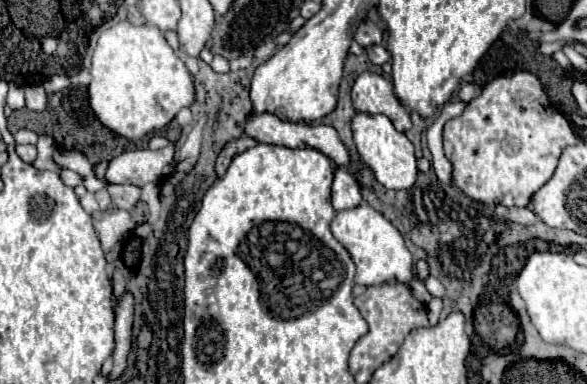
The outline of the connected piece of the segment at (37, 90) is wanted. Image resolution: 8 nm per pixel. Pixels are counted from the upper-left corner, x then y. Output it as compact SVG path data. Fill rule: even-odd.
M27 84L25 86L25 106L29 110L43 110L47 106L47 92L41 84Z

